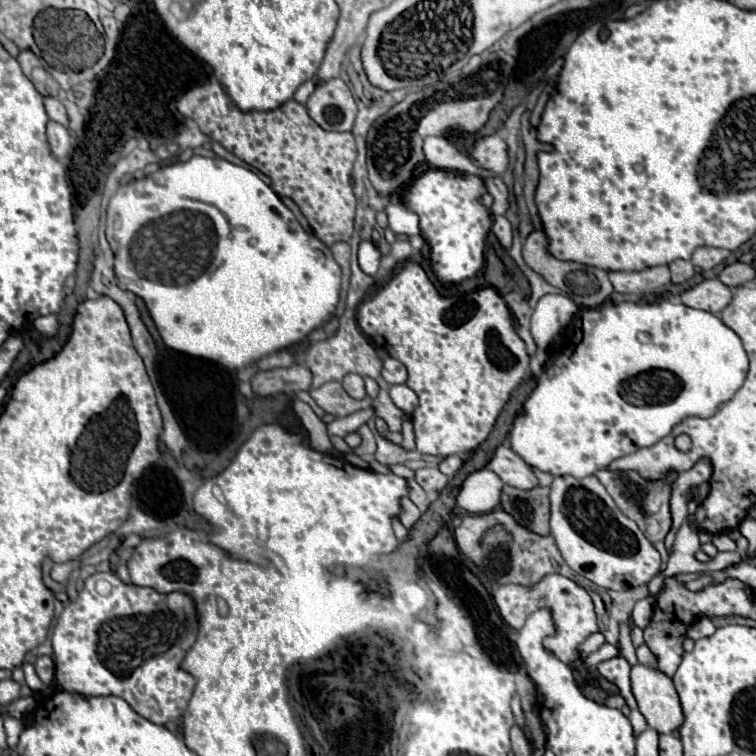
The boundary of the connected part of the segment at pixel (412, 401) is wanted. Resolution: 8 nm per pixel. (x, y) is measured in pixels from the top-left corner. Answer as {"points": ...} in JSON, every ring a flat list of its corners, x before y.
{"points":[[400,384,400,386,392,386,390,388,390,398,392,402,406,414,412,414,414,408,418,406,418,396,414,390,410,390,406,384]]}

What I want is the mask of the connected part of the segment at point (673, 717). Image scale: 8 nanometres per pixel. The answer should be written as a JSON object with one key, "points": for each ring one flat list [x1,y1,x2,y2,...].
{"points":[[636,664,630,670,630,684,638,710,652,730,670,734,682,726,684,714,670,676,658,672,654,666]]}

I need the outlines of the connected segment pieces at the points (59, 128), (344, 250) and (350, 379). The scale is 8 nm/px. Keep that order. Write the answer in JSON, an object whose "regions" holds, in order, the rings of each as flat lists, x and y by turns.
{"regions":[[[50,120,48,126,46,126,46,136,48,136,48,144,50,144,52,154,62,160,70,150,70,132,68,132,68,128]],[[338,242,332,246,332,254,338,262,338,266,342,268,342,282,344,282,344,292,350,280,350,244,348,242]],[[346,374,344,380,342,380,342,386,344,386,344,390,346,390,352,398,356,398,356,400,360,400,360,398,366,396,364,380,362,380,358,374]]]}

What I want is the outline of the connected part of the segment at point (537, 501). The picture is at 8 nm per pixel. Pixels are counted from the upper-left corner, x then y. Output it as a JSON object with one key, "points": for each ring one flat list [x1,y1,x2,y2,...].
{"points":[[504,486,500,496,502,510,510,512,518,524,528,528,534,534,546,536,550,532,550,502,548,502,550,488,534,488,534,490,520,490,514,486]]}

